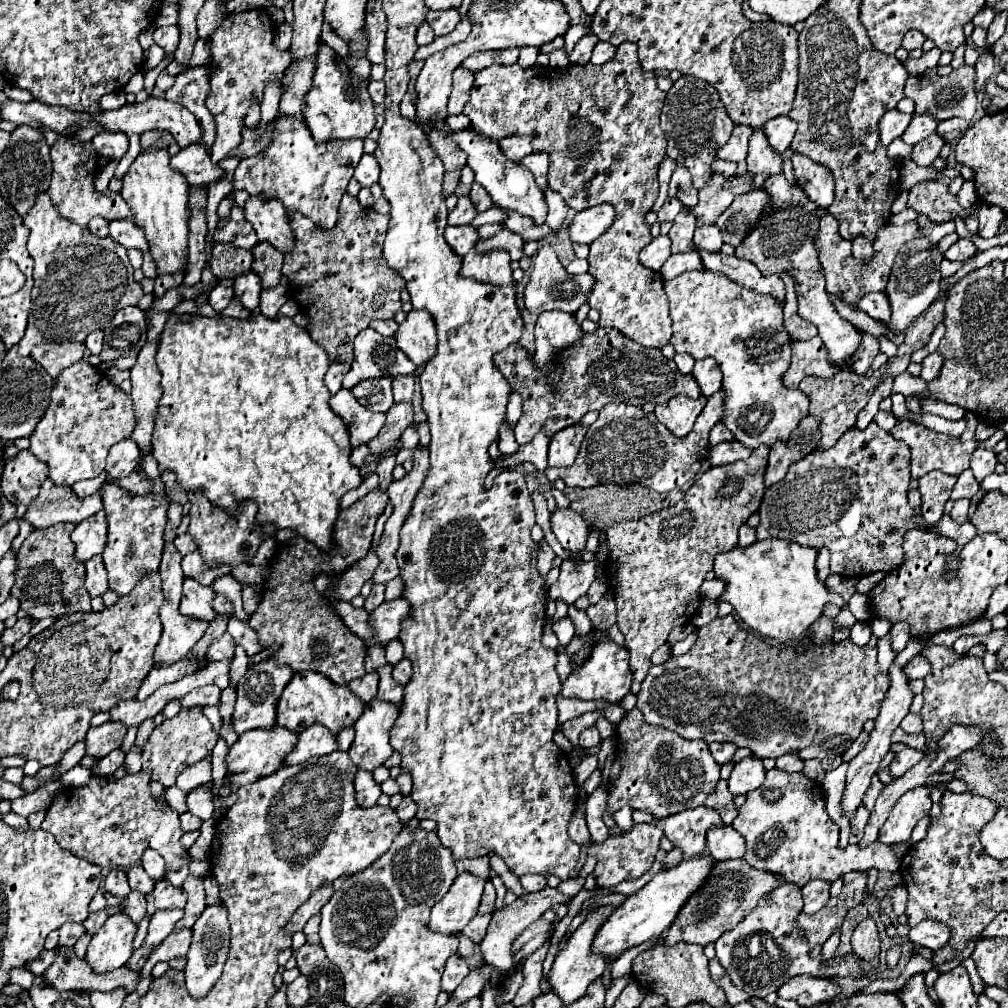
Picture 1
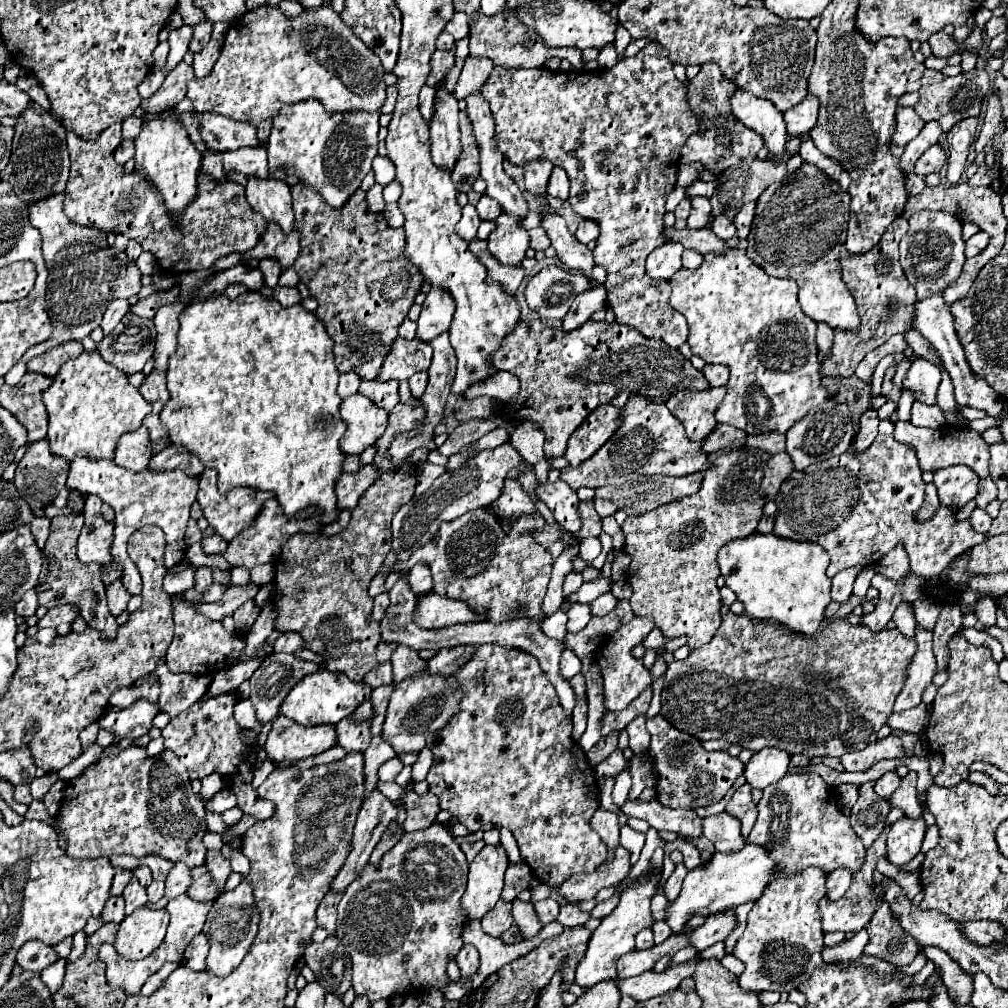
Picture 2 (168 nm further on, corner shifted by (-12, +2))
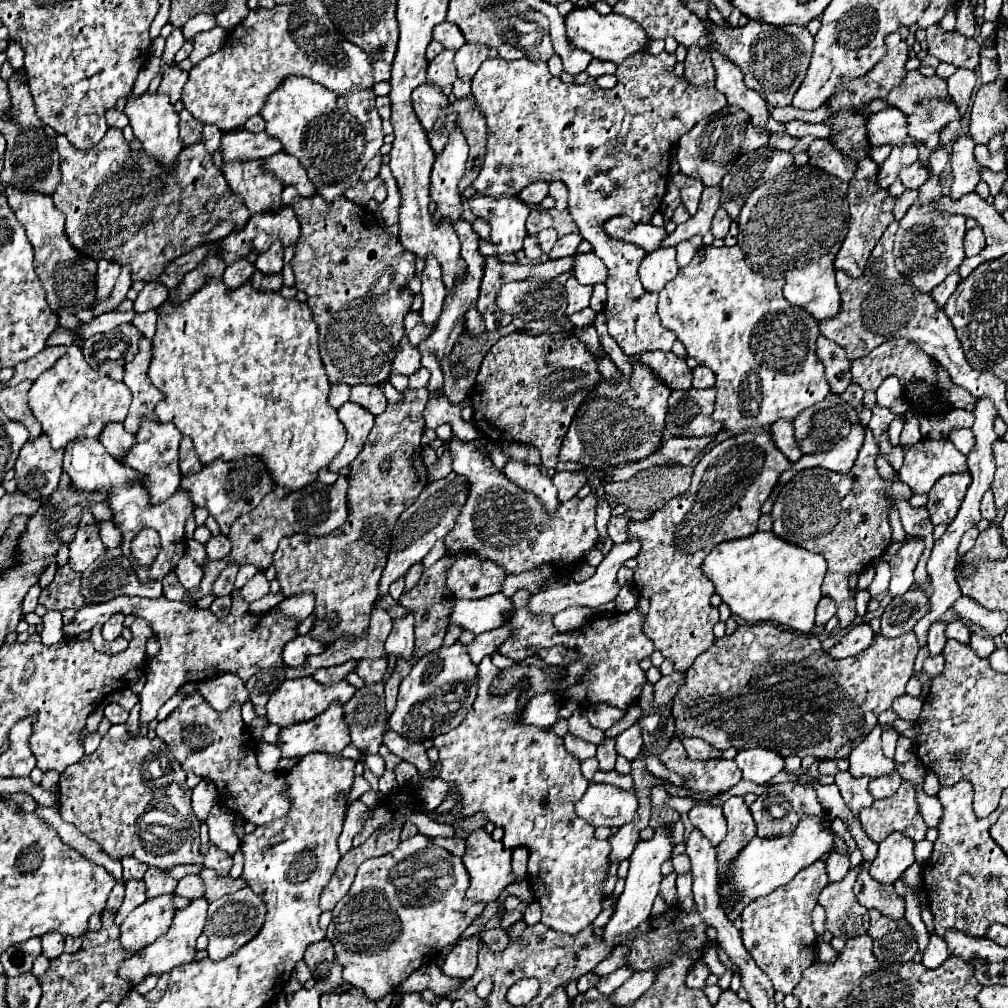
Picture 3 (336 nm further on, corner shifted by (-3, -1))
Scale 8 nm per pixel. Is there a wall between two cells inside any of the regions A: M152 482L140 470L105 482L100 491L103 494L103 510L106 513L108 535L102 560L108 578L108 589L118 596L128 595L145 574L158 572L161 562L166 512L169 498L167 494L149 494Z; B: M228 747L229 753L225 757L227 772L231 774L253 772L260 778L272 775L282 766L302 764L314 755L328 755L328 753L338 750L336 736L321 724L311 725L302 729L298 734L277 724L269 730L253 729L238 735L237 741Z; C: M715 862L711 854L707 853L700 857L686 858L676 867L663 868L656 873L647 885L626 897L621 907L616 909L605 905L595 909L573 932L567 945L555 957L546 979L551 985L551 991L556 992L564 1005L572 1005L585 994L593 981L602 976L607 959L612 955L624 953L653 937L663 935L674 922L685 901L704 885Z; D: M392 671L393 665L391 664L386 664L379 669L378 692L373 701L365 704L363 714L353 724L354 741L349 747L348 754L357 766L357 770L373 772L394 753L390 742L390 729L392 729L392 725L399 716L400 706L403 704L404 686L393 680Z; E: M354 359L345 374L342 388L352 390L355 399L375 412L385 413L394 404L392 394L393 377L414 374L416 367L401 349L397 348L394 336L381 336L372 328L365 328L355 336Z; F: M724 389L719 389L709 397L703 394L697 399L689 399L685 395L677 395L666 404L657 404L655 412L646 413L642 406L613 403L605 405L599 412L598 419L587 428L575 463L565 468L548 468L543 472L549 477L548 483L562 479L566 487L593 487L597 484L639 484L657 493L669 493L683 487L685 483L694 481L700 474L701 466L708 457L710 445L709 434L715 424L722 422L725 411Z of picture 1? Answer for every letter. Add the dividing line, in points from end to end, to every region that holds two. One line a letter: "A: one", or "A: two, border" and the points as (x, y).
A: two, border (111, 481), (133, 495), (148, 494)
B: two, border (298, 734), (291, 750), (283, 758), (282, 765)
C: two, border (613, 907), (594, 933), (590, 943), (590, 950), (606, 960)
D: two, border (374, 699), (389, 702), (399, 708)
E: two, border (392, 378), (384, 375), (364, 379), (351, 389)
F: two, border (708, 397), (696, 416), (691, 430), (682, 436), (674, 434), (656, 418), (654, 412)

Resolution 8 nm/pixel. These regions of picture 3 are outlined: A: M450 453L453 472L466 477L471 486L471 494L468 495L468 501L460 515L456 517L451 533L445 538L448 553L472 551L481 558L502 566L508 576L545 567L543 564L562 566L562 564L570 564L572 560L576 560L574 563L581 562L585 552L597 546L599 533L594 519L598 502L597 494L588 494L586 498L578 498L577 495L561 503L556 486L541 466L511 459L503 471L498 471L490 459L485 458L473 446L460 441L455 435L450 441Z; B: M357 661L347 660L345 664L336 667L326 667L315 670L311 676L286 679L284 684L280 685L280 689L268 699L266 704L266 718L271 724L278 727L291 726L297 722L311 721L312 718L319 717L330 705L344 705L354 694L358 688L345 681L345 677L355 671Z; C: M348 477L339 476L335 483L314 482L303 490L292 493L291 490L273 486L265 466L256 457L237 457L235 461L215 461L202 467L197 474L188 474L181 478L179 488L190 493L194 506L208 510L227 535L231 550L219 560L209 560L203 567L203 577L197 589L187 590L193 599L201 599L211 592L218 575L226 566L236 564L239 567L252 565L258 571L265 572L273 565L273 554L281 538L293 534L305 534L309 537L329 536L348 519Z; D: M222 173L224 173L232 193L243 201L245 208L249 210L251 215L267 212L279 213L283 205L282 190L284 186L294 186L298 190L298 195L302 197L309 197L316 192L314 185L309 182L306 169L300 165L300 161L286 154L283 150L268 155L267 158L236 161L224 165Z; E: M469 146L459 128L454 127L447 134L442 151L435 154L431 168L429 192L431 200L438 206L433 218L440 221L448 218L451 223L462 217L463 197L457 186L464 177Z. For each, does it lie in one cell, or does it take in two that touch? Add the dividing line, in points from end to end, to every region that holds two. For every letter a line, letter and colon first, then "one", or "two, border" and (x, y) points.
A: two, border (503, 471), (520, 488), (533, 493), (539, 499), (546, 512), (555, 512), (560, 502)
B: two, border (310, 676), (324, 683), (344, 679)
C: two, border (275, 487), (252, 509), (240, 515), (229, 527), (227, 535)
D: two, border (258, 160), (257, 164), (262, 172), (274, 176), (284, 185)
E: one

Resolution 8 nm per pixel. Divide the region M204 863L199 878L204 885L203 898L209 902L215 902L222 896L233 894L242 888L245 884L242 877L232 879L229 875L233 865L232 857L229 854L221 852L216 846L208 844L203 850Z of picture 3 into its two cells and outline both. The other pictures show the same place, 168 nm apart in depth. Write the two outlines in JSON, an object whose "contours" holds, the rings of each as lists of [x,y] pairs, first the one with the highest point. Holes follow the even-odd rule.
{"contours":[[[[211,844],[204,846],[202,853],[204,858],[203,867],[214,870],[218,876],[229,876],[233,865],[233,858],[229,854],[221,852]]],[[[202,867],[199,872],[199,878],[204,885],[203,898],[209,902],[215,902],[218,898],[222,896],[227,896],[227,894],[233,894],[242,888],[245,888],[245,884],[242,877],[232,879],[229,876],[218,876],[214,870],[210,868]]]]}

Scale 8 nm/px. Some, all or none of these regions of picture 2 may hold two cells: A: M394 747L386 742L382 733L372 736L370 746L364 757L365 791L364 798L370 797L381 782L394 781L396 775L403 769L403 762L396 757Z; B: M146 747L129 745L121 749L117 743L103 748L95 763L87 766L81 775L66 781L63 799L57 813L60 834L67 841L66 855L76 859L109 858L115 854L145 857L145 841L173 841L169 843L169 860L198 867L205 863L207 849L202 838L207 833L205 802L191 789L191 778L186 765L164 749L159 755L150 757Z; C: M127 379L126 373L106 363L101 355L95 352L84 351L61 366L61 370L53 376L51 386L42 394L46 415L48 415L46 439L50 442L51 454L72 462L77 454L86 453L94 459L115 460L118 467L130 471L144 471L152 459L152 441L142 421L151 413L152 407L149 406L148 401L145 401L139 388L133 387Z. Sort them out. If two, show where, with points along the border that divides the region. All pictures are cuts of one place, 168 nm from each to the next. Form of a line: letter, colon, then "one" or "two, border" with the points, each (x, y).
A: two, border (395, 756), (389, 758), (377, 770), (379, 779)
B: one
C: two, border (141, 423), (136, 429), (125, 432), (119, 438), (116, 442), (113, 459)

